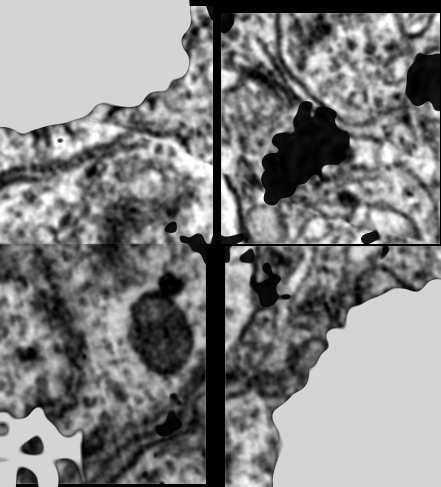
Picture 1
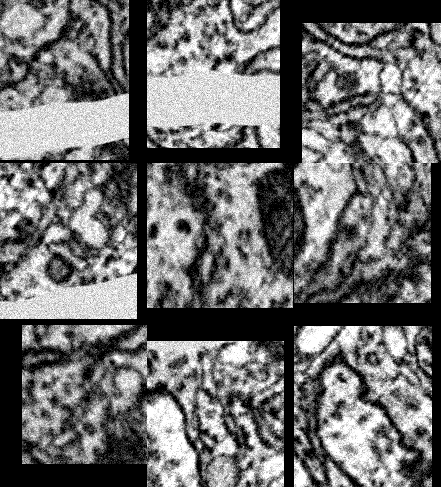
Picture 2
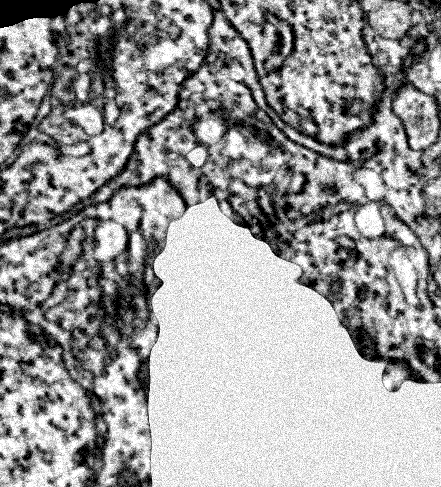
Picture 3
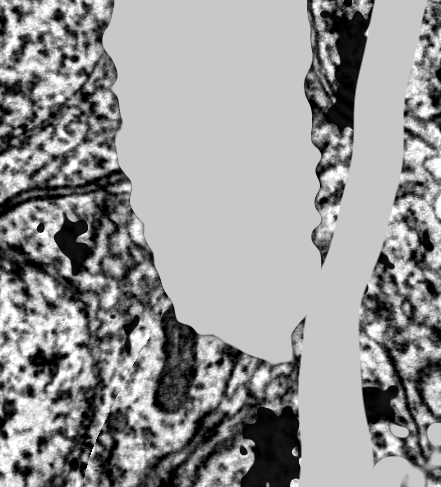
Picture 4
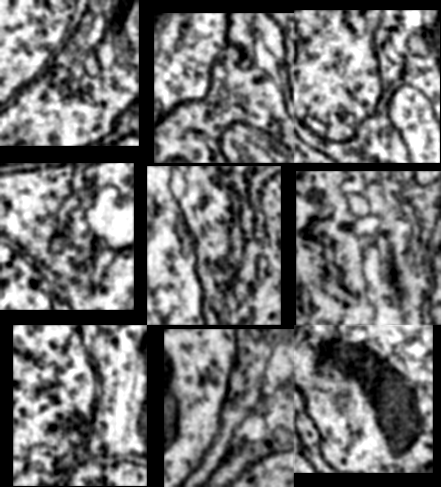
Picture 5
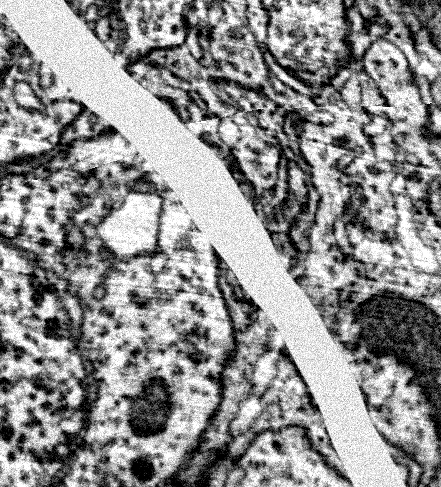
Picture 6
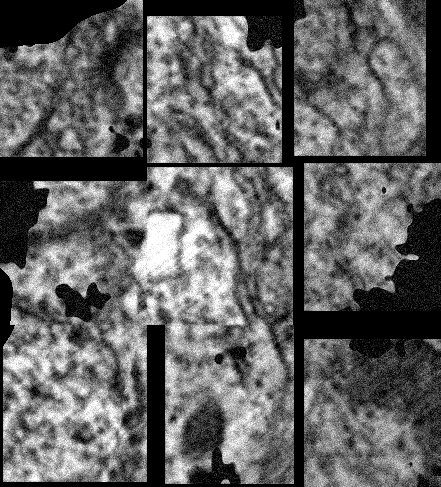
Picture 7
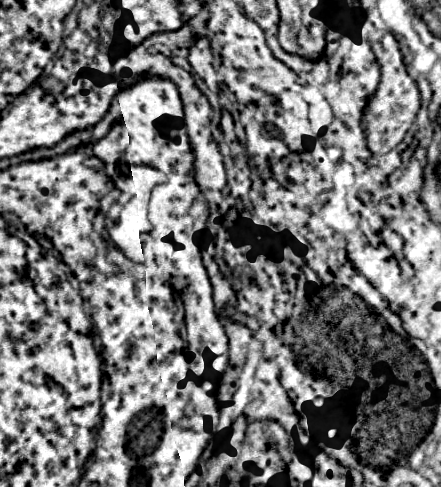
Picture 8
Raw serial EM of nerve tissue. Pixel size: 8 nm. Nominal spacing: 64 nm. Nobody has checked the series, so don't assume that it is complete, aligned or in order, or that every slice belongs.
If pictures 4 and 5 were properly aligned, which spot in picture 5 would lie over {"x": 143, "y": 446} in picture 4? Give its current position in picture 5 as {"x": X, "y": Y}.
{"x": 133, "y": 473}

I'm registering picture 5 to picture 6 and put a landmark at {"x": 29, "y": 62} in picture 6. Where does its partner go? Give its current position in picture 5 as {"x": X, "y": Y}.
{"x": 73, "y": 50}

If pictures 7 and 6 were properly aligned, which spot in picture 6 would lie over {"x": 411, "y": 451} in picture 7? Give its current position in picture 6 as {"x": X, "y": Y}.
{"x": 398, "y": 414}

